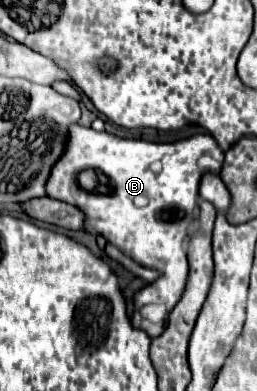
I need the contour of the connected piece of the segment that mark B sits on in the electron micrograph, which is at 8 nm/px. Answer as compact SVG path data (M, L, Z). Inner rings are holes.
M74 124L74 128L70 128L70 140L66 140L66 148L62 156L56 160L54 172L50 172L50 180L46 180L46 196L72 204L86 216L84 232L104 236L110 244L126 252L126 256L130 256L140 266L160 272L158 280L150 282L148 286L144 286L134 294L132 326L145 331L151 338L159 336L164 331L169 311L184 292L184 284L188 276L186 240L188 240L188 226L198 216L198 210L196 210L198 182L204 172L218 172L222 166L222 160L224 160L224 152L220 150L220 146L210 134L196 134L172 144L156 144L156 142L144 142L134 138L118 138L108 132L96 132L92 128ZM84 172L96 174L98 184L94 186L82 184L80 174Z

